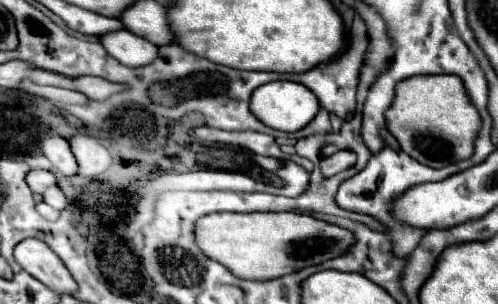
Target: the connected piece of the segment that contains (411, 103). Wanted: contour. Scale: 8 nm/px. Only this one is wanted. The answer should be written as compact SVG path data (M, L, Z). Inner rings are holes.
M413 76L399 82L395 92L395 100L387 110L387 128L405 154L431 168L443 168L473 156L475 140L481 130L481 114L467 96L459 76Z

